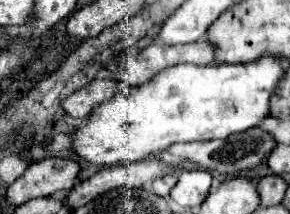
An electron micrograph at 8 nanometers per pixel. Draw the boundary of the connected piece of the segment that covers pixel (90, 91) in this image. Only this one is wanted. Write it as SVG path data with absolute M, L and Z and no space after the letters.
M94 79L80 91L72 93L64 101L62 109L72 117L90 117L92 111L100 103L106 103L108 99L112 99L112 95L116 95L116 91L118 91L116 79Z

